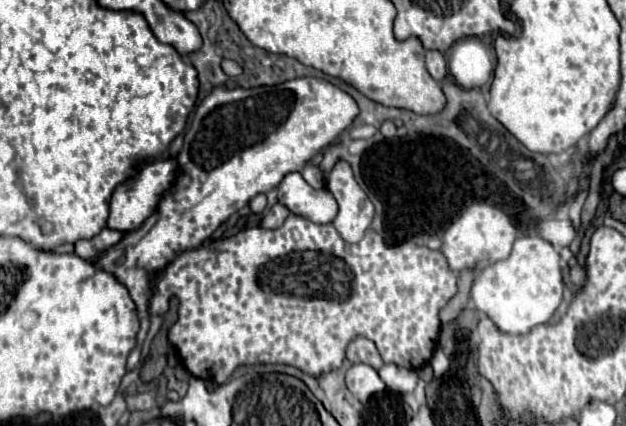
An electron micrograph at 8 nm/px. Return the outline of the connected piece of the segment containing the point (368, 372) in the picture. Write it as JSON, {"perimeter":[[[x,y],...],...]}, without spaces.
{"perimeter":[[[356,363],[348,369],[346,385],[362,403],[366,403],[374,393],[378,393],[386,387],[384,381],[380,379],[378,371],[366,363]]]}

